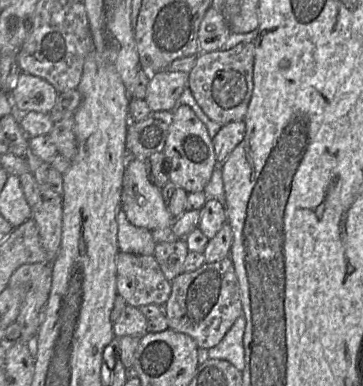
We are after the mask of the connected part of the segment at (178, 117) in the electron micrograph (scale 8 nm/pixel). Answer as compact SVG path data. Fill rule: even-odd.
M178 105L173 111L173 120L162 153L167 162L169 181L183 188L187 193L204 192L218 165L212 138L204 123L189 106Z

